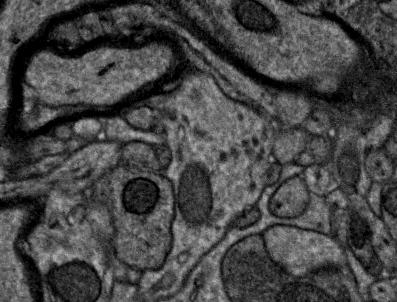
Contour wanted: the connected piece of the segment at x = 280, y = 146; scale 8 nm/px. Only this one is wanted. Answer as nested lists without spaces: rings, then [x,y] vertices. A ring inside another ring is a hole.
[[[302,127],[278,129],[272,149],[272,160],[280,165],[295,162],[305,149],[310,137]]]

